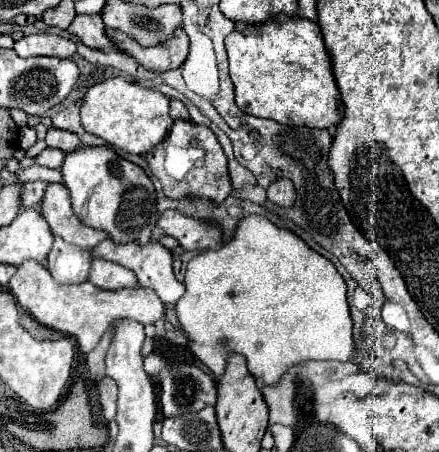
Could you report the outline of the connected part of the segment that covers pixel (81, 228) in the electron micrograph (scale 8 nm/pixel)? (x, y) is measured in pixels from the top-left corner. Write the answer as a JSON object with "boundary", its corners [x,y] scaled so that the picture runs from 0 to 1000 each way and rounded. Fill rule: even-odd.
{"boundary":[[[114,407],[105,416],[96,442],[96,478],[114,496],[123,522],[137,522],[146,527],[146,535],[169,540],[187,553],[210,553],[214,540],[228,540],[232,531],[251,527],[232,509],[200,504],[196,496],[187,496],[182,482],[164,469],[159,451],[159,425],[146,407]]]}

